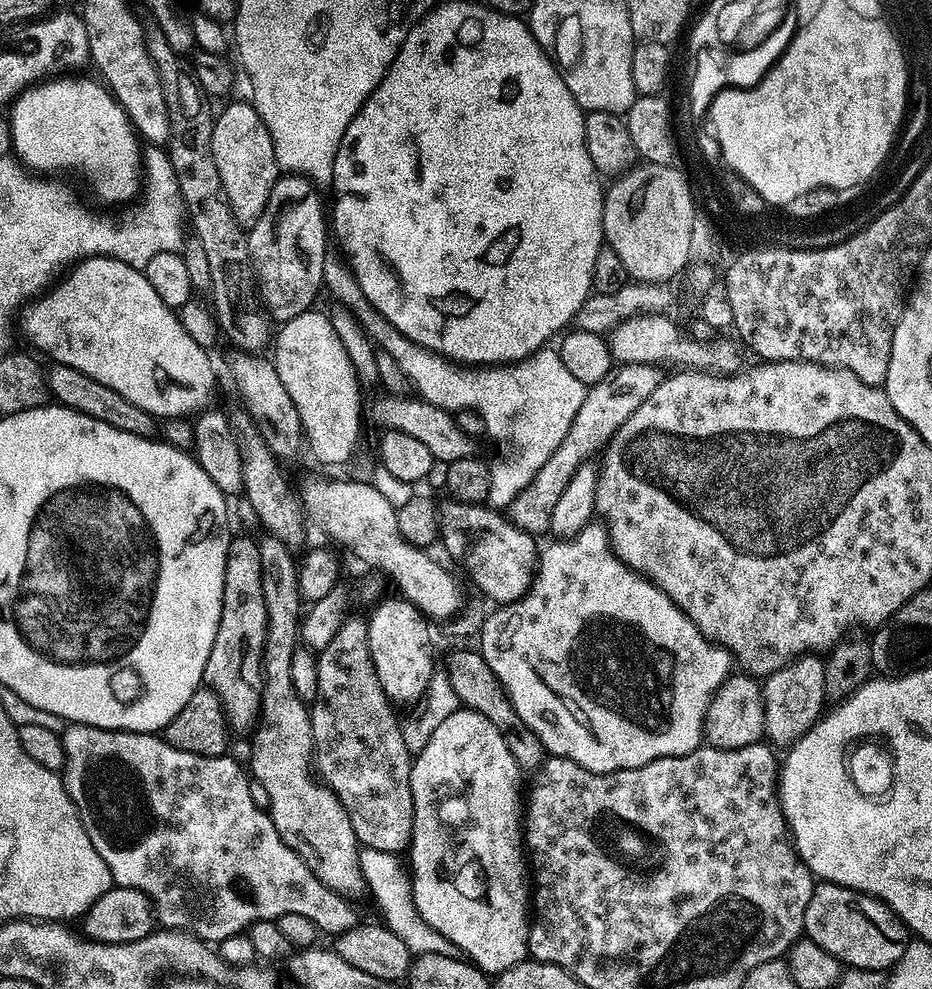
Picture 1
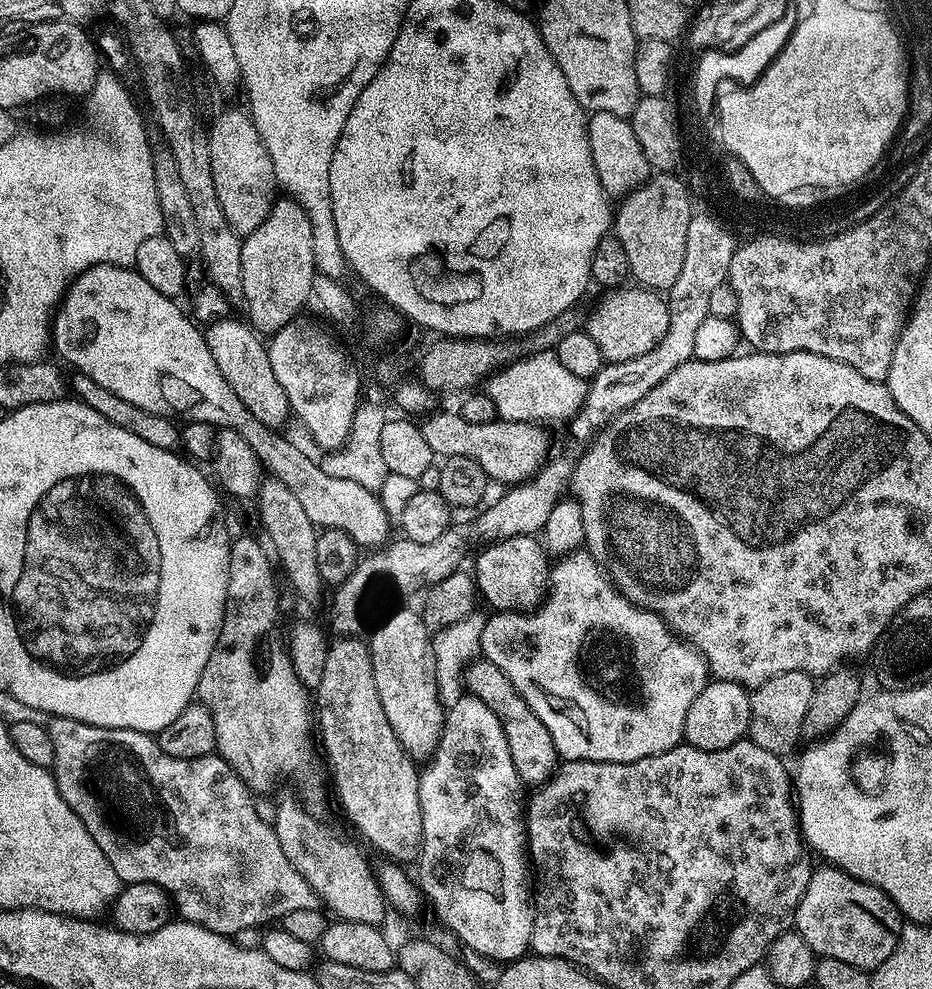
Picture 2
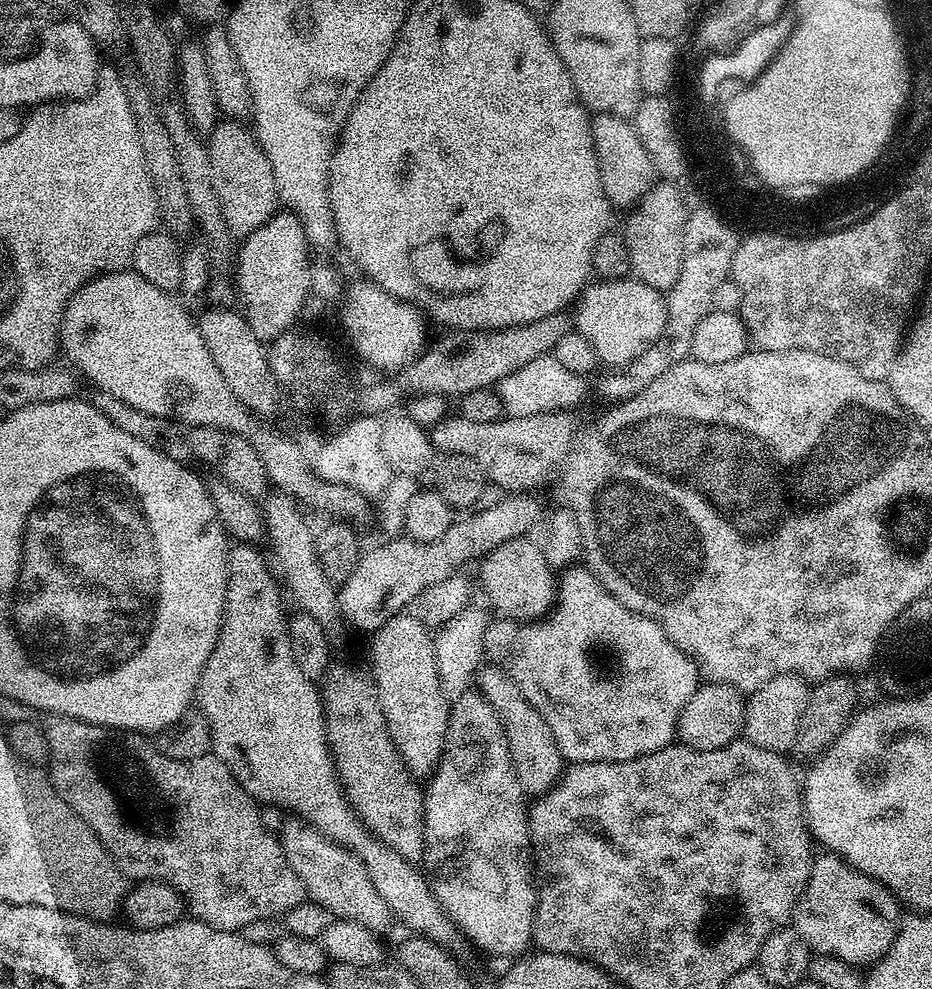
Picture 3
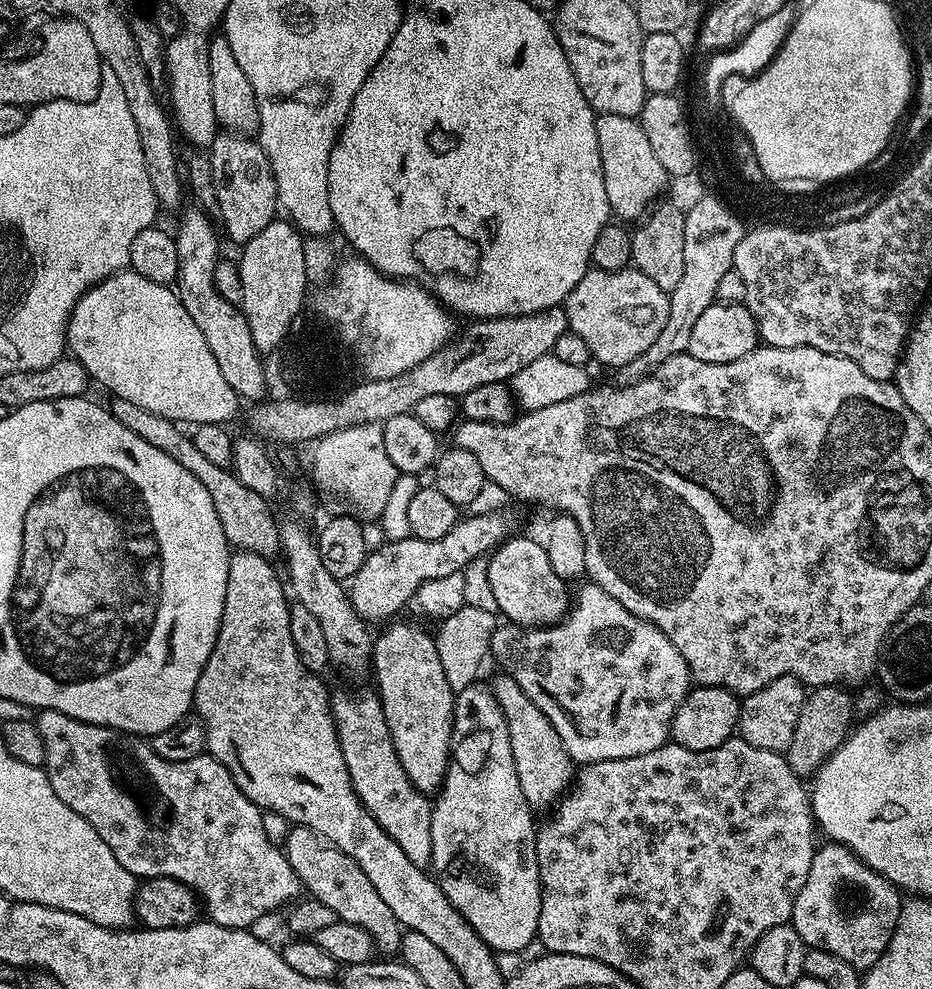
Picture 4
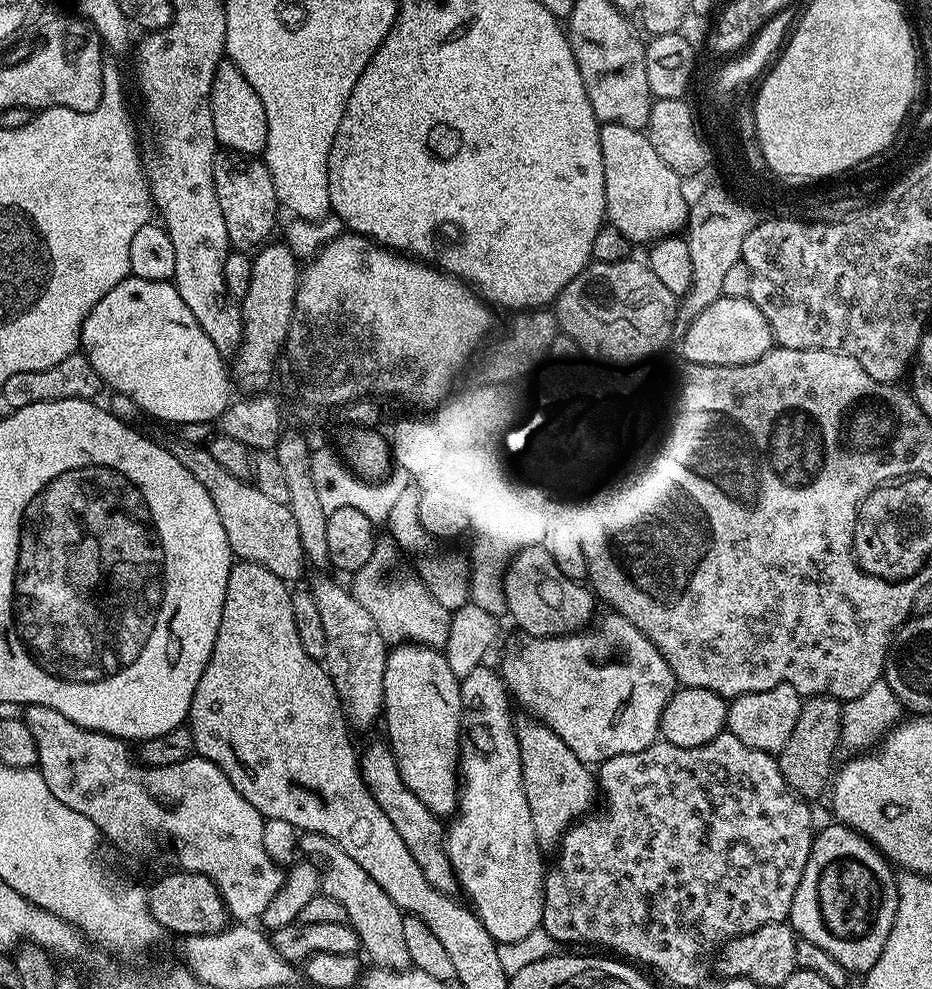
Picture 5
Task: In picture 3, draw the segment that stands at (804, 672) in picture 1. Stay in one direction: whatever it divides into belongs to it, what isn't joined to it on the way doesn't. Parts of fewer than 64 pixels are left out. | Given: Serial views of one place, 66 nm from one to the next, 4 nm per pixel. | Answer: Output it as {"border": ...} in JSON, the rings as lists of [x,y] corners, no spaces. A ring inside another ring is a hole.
{"border":[[[795,672],[778,674],[758,690],[747,693],[744,702],[743,739],[762,750],[788,754],[796,747],[798,726],[808,705],[809,681]]]}

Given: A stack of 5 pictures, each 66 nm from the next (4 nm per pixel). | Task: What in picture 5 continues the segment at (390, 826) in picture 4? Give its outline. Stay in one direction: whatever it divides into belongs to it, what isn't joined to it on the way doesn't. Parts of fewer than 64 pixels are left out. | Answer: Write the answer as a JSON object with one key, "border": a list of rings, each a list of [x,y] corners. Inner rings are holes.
{"border":[[[384,742],[368,744],[362,748],[358,759],[368,795],[374,798],[374,802],[378,802],[385,820],[389,820],[394,830],[398,830],[402,842],[406,842],[406,850],[410,850],[414,862],[418,862],[418,870],[422,870],[422,874],[426,876],[426,882],[430,882],[430,886],[438,892],[455,893],[458,888],[456,871],[450,866],[450,858],[444,849],[445,825],[441,817],[435,816],[425,804],[418,802],[406,782],[402,782],[391,747]]]}

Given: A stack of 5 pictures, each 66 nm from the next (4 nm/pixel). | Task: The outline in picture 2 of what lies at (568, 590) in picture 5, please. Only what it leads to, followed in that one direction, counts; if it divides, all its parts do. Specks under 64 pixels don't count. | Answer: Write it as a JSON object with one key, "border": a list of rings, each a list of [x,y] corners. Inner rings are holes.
{"border":[[[514,536],[489,543],[476,556],[474,579],[479,595],[502,612],[531,610],[539,605],[550,584],[550,560],[536,536]]]}

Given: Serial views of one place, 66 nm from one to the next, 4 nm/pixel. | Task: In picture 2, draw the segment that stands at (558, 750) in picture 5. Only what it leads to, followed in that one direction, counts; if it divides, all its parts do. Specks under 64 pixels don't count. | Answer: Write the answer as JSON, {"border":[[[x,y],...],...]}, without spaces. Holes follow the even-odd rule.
{"border":[[[477,658],[469,661],[464,669],[464,687],[473,696],[477,696],[498,718],[502,730],[506,734],[506,746],[510,746],[510,758],[514,758],[514,770],[518,770],[521,785],[539,786],[548,779],[558,767],[556,747],[550,738],[550,730],[542,726],[542,722],[526,706],[526,702],[514,690],[514,682],[494,666],[494,662]]]}

